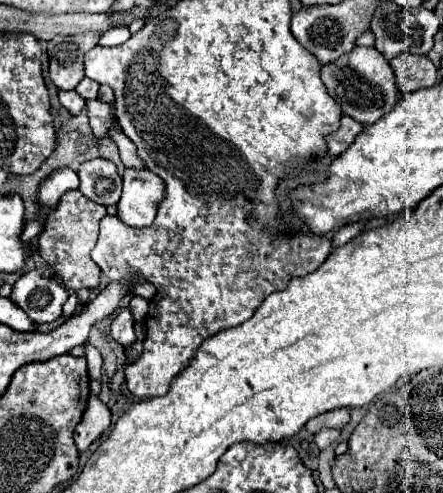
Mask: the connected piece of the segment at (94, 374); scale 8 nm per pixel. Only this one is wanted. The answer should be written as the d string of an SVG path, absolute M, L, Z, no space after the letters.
M88 343L83 344L83 346L86 349L85 357L87 361L89 377L97 381L101 381L101 367L103 361L99 351Z

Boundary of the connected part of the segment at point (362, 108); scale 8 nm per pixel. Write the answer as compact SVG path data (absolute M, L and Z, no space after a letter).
M355 47L335 63L323 67L321 79L327 93L341 103L343 113L365 125L373 125L379 117L387 115L387 111L391 111L401 97L401 89L391 65L373 47Z

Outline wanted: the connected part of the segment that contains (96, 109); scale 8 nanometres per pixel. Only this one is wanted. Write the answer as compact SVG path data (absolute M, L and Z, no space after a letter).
M91 99L91 101L87 101L87 111L89 111L93 135L97 139L109 139L109 131L113 127L113 119L115 119L113 107L107 103L101 103L99 99Z

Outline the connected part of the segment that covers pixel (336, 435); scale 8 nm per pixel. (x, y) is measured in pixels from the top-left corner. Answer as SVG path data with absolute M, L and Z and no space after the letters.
M323 429L319 431L315 437L313 437L313 443L319 447L319 449L327 449L329 445L337 443L341 439L341 431L337 429Z

